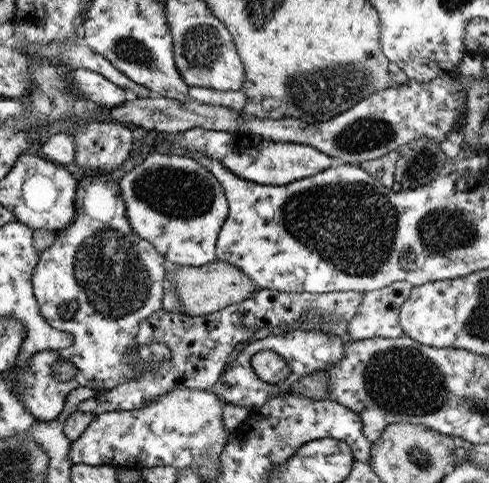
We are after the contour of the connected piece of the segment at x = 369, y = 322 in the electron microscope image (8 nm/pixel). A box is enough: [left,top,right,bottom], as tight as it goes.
[348,281,413,339]

